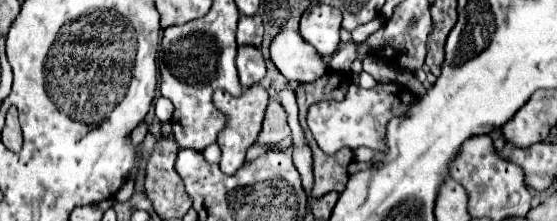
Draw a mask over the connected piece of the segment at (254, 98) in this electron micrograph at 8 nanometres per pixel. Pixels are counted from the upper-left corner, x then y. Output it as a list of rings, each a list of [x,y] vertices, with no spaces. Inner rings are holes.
[[[255,84],[255,86],[247,88],[243,92],[243,96],[239,96],[239,98],[233,98],[233,96],[217,90],[213,94],[213,102],[221,112],[227,112],[227,118],[229,118],[227,128],[219,134],[219,148],[221,148],[219,168],[223,174],[235,174],[245,162],[247,148],[257,140],[257,136],[261,132],[261,122],[263,122],[265,108],[267,108],[267,90],[259,84]]]

